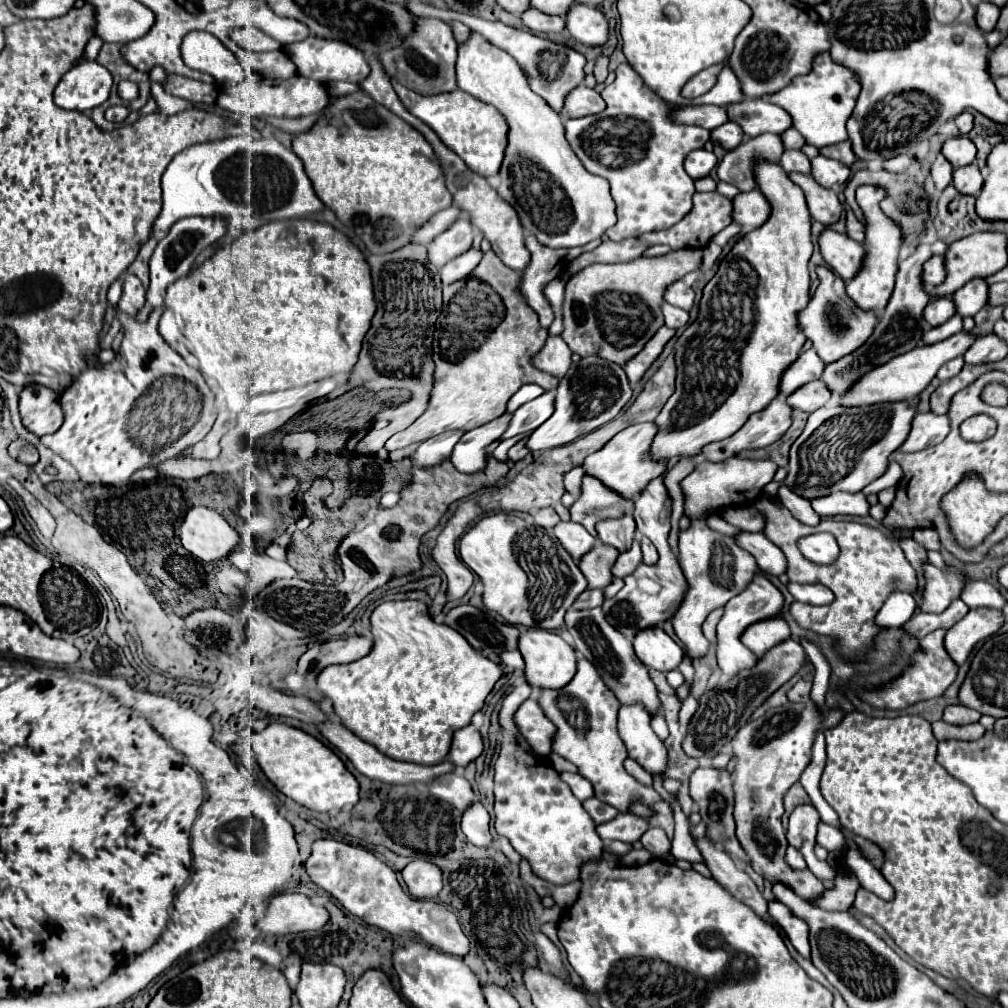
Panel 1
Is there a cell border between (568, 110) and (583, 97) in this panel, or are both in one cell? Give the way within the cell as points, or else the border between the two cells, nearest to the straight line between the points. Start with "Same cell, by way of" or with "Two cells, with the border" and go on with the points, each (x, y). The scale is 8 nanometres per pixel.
Same cell, by way of (575, 103)

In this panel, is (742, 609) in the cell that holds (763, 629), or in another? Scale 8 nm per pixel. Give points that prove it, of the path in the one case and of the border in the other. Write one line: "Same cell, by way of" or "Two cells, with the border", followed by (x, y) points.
Two cells, with the border (757, 659), (742, 644), (741, 635), (744, 633), (744, 630), (748, 629), (748, 626), (751, 626), (758, 620), (782, 615)

